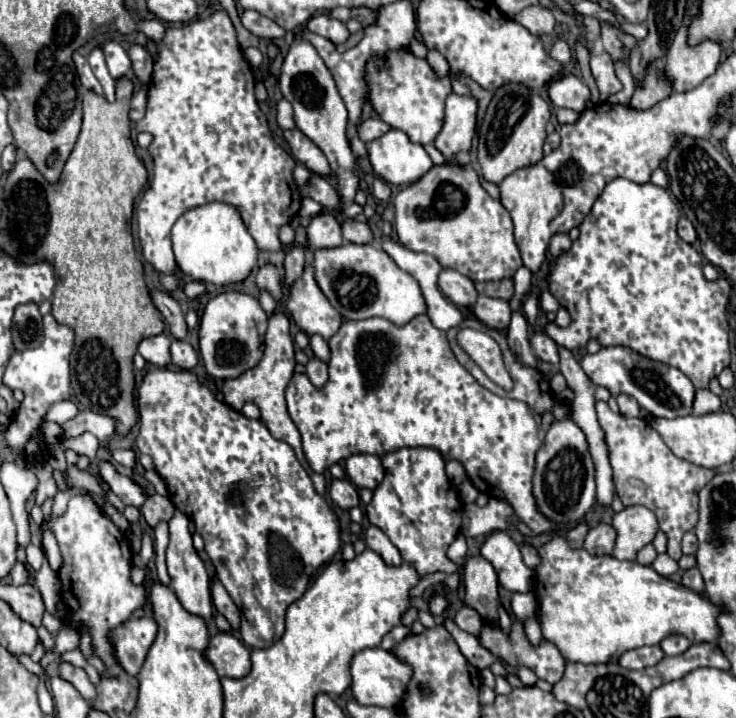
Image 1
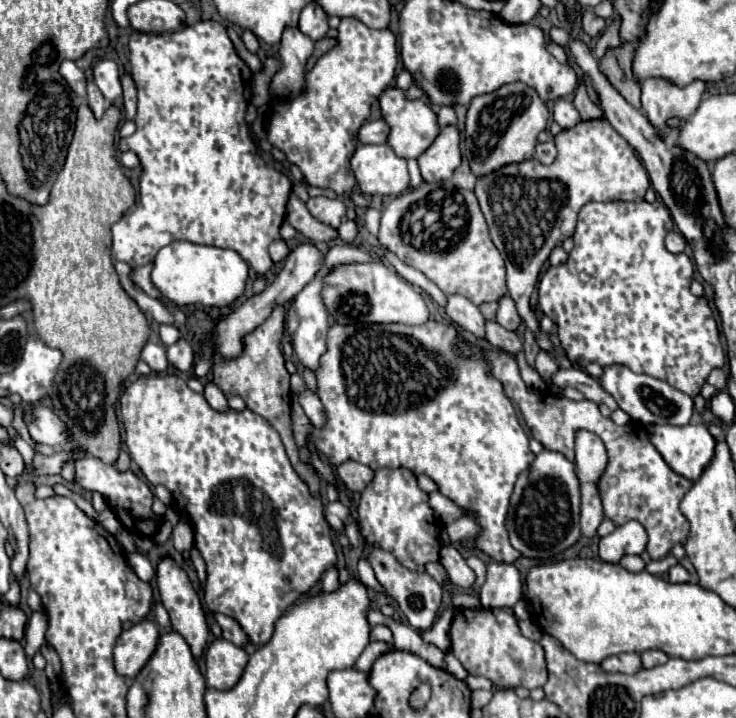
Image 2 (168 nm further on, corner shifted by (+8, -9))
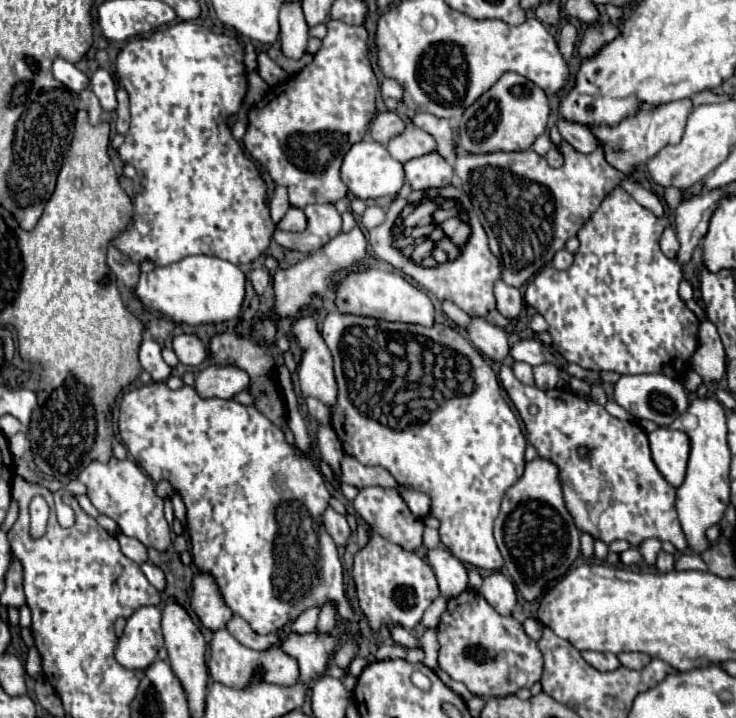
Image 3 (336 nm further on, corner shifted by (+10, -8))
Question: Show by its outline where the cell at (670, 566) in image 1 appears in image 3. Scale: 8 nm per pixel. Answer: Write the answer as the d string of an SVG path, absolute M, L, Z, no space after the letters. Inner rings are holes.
M648 538L648 540L644 540L644 542L640 544L638 550L642 552L644 562L650 564L650 566L654 566L654 564L656 564L656 556L658 556L658 552L662 550L662 542L660 542L658 538Z

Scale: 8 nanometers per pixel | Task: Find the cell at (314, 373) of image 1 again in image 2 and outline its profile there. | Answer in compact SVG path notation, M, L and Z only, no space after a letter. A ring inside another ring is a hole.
M306 389L306 391L300 395L300 405L302 405L306 417L310 419L310 423L312 423L316 429L324 427L326 415L324 415L324 407L322 407L322 403L320 403L320 399L318 399L316 393L312 393L312 391Z

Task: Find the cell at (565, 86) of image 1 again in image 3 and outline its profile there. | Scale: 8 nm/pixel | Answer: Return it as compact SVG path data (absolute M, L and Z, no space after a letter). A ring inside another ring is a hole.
M560 118L556 126L558 126L562 138L564 138L566 142L570 142L578 152L588 154L588 152L594 150L594 146L598 144L596 136L594 136L594 134L590 132L590 128L584 126L584 124L578 124L578 122L570 122L570 120Z

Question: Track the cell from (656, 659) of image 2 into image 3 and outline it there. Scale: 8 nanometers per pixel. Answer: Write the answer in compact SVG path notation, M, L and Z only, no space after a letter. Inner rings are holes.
M622 652L622 654L618 654L618 658L620 658L622 666L632 668L632 670L640 670L652 660L652 656L642 654L642 652Z

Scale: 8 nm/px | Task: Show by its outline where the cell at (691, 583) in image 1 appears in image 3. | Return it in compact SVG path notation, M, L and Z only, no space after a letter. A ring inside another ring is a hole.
M664 550L658 554L658 562L656 562L656 568L660 572L670 572L674 570L674 556L672 554L666 554Z

